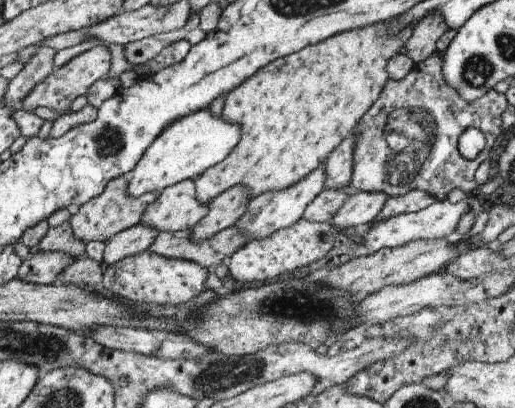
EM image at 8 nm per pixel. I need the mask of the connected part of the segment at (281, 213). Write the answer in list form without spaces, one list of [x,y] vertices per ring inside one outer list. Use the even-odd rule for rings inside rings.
[[[325,161],[321,166],[313,170],[311,174],[305,176],[301,182],[297,182],[297,184],[293,184],[293,186],[289,186],[285,190],[265,192],[265,194],[252,198],[247,204],[245,214],[233,226],[245,234],[247,243],[252,240],[265,240],[273,232],[293,226],[301,219],[305,208],[324,189],[323,184],[325,184]]]

